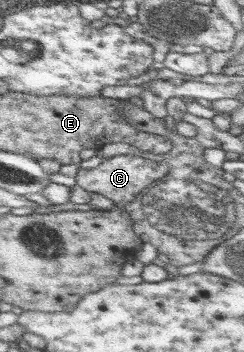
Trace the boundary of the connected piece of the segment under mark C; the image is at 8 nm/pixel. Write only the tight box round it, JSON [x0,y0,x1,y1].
[75,154,170,209]

